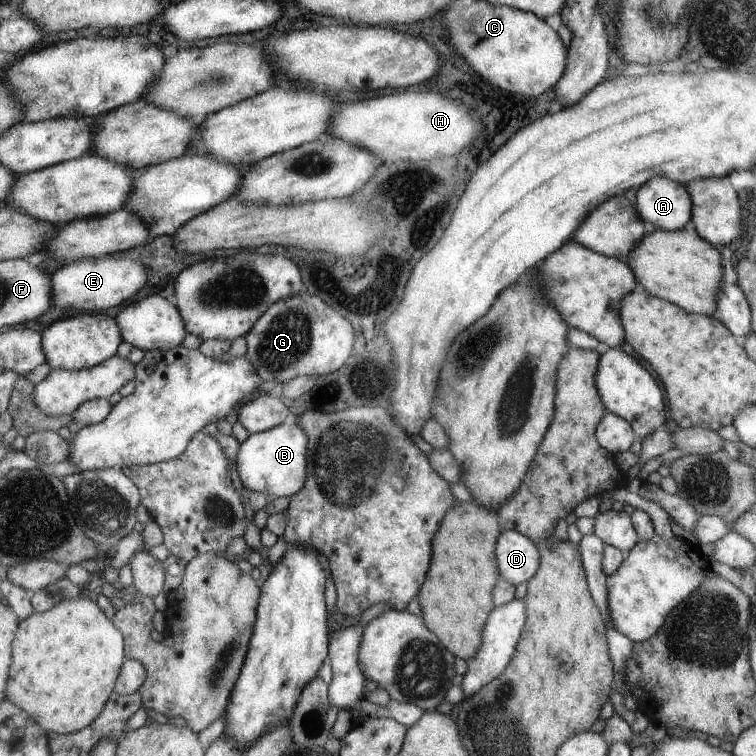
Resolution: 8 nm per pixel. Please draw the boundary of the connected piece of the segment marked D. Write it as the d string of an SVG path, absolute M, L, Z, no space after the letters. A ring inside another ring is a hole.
M513 529L500 531L494 554L499 580L514 587L526 583L539 568L540 554L535 542Z

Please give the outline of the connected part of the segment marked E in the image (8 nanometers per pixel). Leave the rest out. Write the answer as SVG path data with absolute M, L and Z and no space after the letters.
M89 257L71 264L65 264L55 272L52 280L52 304L71 308L74 312L101 313L107 308L121 304L131 294L135 294L147 280L145 268L139 262L123 258Z

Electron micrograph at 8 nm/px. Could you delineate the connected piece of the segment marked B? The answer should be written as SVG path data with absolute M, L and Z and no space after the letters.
M289 419L273 428L250 433L236 452L236 471L242 486L264 496L291 497L303 488L306 477L307 435L302 428Z

